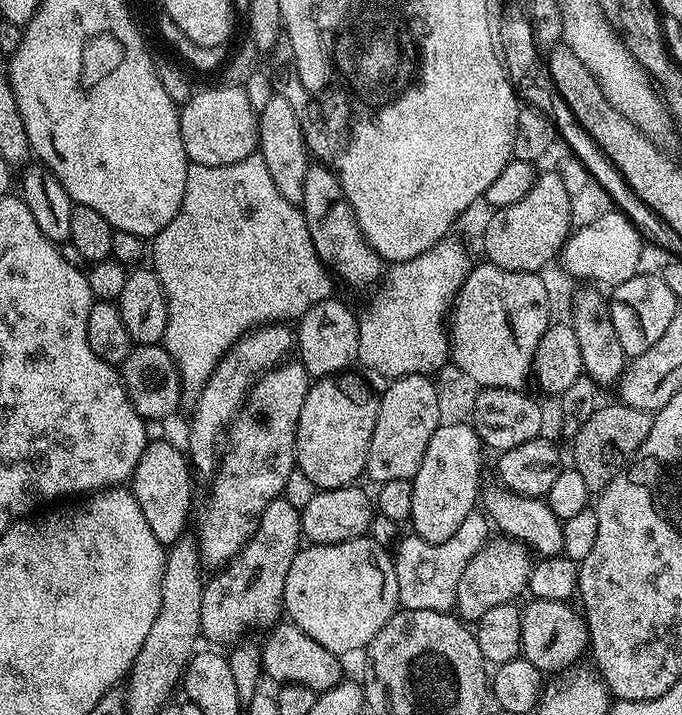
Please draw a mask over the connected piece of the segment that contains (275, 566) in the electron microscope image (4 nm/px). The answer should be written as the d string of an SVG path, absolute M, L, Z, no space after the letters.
M283 498L270 502L256 532L239 556L219 574L213 575L216 577L212 581L209 579L205 583L200 627L205 641L213 640L216 646L232 646L243 641L247 632L263 633L281 619L286 570L290 570L290 562L294 562L302 547L300 514L301 509L290 506Z

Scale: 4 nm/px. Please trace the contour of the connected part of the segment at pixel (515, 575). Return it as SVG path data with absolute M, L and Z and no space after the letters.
M489 539L483 548L476 551L466 570L462 570L462 578L458 578L455 611L459 619L465 622L480 620L486 610L515 601L515 596L527 589L528 575L531 574L534 563L529 549L519 540L496 539L500 540Z

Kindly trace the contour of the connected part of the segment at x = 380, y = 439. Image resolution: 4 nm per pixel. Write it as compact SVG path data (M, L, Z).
M418 374L398 376L389 383L392 385L390 385L385 392L381 391L379 393L380 405L378 406L378 422L374 422L374 434L370 438L370 450L368 451L368 457L366 458L366 476L367 479L370 478L373 480L373 485L379 486L386 482L394 482L398 478L412 481L412 479L418 474L418 466L422 466L422 458L426 454L426 446L430 443L430 437L434 435L434 430L438 430L438 426L441 423L440 415L438 414L438 388L435 383L432 385L432 380L433 377L428 374L422 376L419 376Z

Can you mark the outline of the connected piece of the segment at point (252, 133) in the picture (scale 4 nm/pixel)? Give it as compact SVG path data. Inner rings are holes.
M243 87L208 88L205 92L197 91L188 99L187 104L179 109L180 133L189 161L202 166L226 166L242 162L251 152L258 148L258 112L251 108L250 99Z

